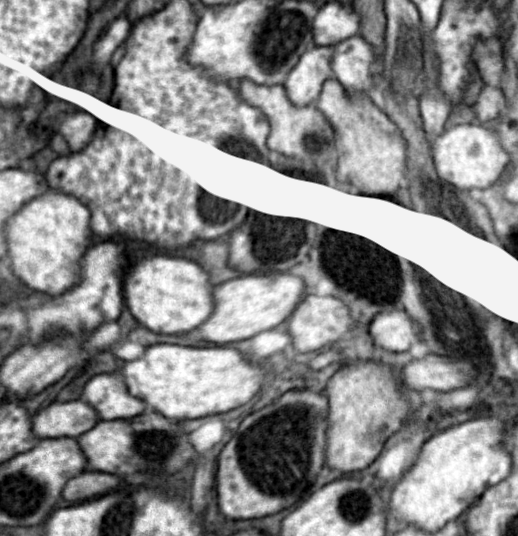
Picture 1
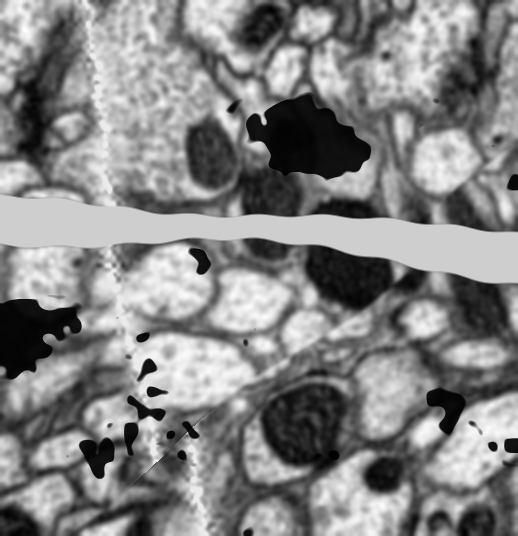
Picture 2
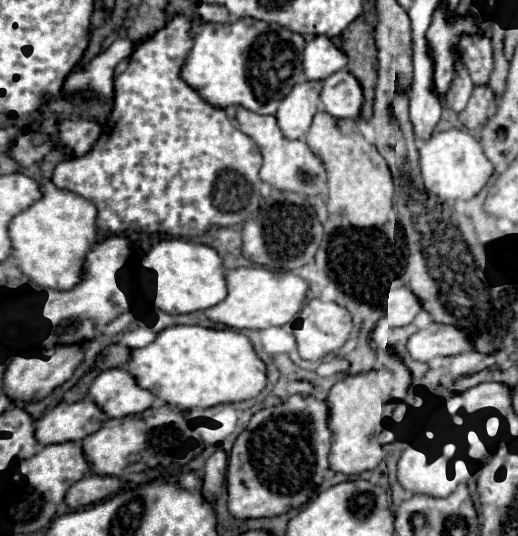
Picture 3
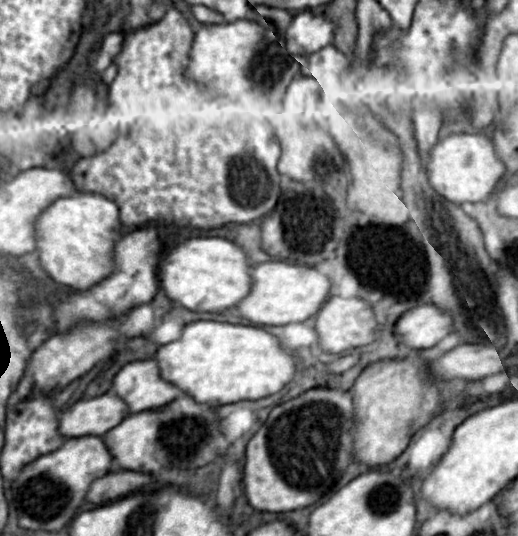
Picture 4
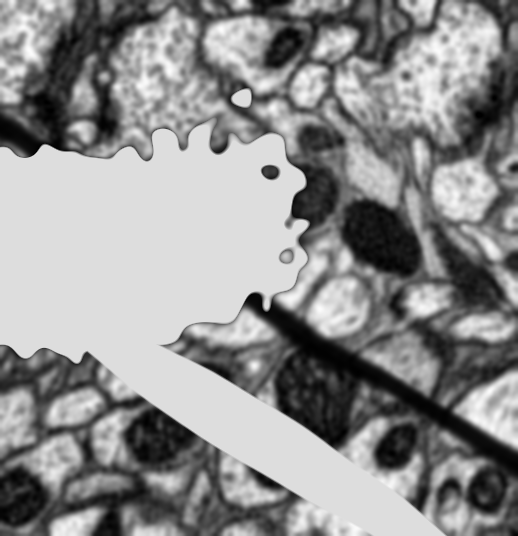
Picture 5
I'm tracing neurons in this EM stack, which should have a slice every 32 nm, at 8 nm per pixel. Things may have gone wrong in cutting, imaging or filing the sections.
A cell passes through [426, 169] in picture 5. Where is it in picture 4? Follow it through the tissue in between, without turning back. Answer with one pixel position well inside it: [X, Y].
[427, 120]

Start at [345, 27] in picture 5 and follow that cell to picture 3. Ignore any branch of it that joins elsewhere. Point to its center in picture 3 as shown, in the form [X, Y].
[322, 59]

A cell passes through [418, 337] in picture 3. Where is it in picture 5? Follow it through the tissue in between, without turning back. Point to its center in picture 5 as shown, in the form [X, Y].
[494, 327]

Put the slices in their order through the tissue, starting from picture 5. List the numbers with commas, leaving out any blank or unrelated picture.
5, 2, 4, 1, 3

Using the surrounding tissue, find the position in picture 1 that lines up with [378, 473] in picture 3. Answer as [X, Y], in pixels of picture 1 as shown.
[369, 476]

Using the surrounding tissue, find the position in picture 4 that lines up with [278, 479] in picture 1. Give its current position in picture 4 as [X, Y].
[304, 474]

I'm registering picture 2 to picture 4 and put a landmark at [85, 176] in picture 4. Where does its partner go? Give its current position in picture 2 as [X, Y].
[51, 167]

